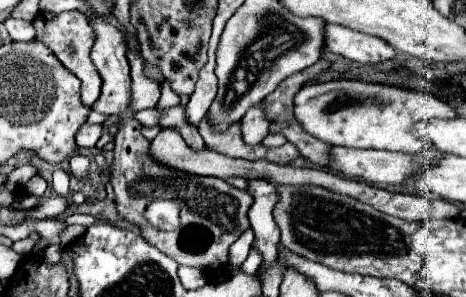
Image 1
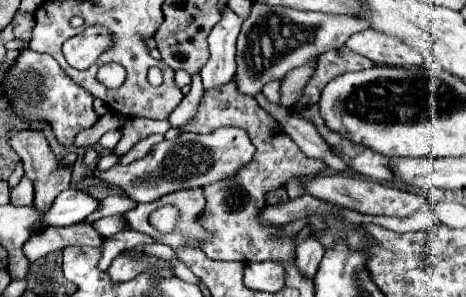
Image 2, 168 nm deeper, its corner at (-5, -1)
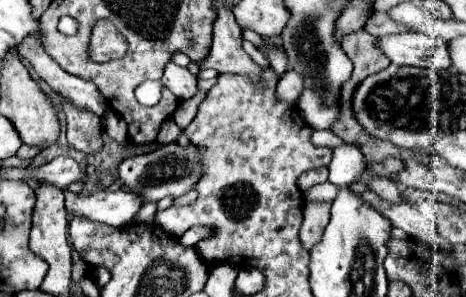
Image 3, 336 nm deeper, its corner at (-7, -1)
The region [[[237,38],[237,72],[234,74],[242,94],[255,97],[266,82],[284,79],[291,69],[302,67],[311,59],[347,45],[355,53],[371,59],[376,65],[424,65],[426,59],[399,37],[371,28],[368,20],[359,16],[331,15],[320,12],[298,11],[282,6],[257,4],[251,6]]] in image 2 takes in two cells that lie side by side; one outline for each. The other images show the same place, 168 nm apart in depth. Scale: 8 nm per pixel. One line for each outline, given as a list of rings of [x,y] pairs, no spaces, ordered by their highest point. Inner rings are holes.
[[[257,2],[251,8],[237,38],[237,72],[234,74],[238,89],[250,97],[261,93],[266,82],[284,79],[291,69],[302,67],[331,49],[338,49],[355,33],[371,29],[368,20],[359,16],[298,11]]]
[[[372,28],[355,33],[345,45],[351,51],[371,59],[376,65],[404,67],[404,65],[424,65],[426,63],[426,59],[419,51],[407,45],[399,37],[393,37]]]

